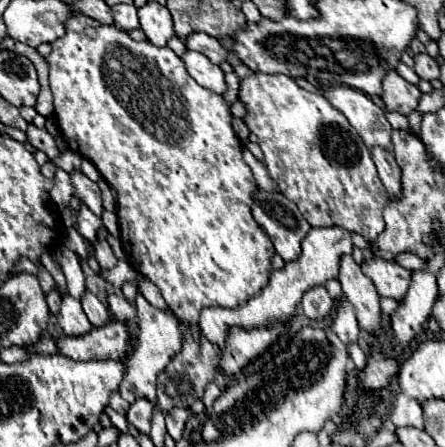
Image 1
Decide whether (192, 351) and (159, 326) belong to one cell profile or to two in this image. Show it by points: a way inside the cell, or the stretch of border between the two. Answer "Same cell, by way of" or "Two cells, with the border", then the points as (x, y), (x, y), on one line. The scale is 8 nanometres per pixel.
Two cells, with the border (155, 402), (157, 397), (157, 374), (164, 371), (165, 366), (172, 360), (172, 357), (175, 357), (182, 350), (183, 334), (185, 332)

